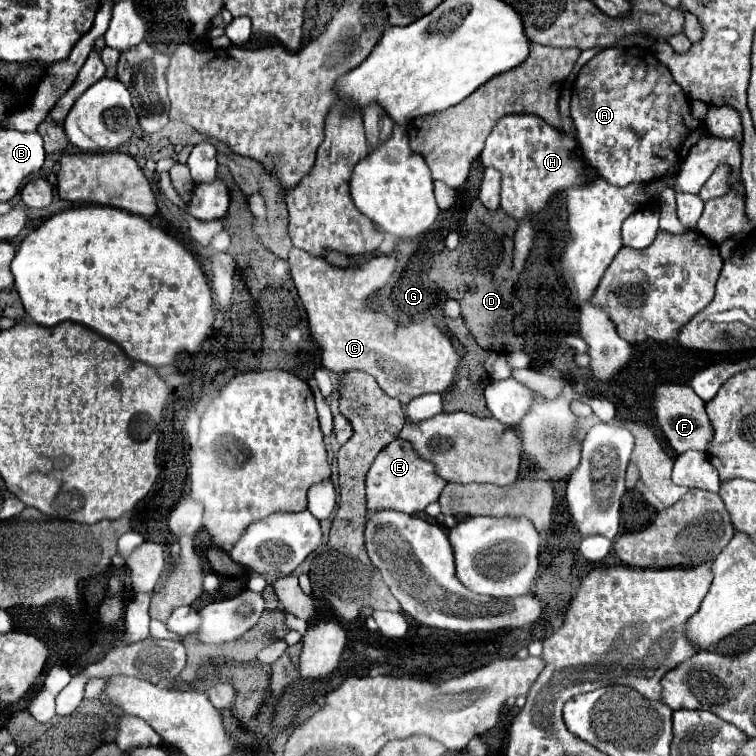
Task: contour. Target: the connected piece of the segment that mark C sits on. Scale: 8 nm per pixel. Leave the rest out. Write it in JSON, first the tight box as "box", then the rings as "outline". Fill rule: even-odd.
{"box":[288,248,460,406],"outline":[[[292,248],[288,262],[298,296],[308,312],[310,334],[322,348],[324,368],[332,372],[362,370],[404,406],[420,394],[444,392],[452,384],[460,358],[446,334],[432,322],[396,326],[384,312],[366,308],[366,298],[390,280],[396,268],[392,256],[376,256],[362,268],[336,268],[318,256]]]}

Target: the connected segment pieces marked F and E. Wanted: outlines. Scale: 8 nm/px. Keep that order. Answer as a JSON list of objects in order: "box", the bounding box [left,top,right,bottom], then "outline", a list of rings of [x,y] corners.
[{"box":[652,382,712,454],"outline":[[[672,382],[660,384],[652,396],[652,410],[654,410],[656,422],[658,422],[658,428],[664,436],[664,440],[670,444],[670,448],[674,452],[678,452],[678,454],[682,454],[686,450],[706,452],[706,446],[712,440],[712,426],[710,426],[706,410],[704,410],[704,400],[690,386],[672,384]]]},{"box":[366,438,448,514],"outline":[[[398,438],[376,456],[366,476],[368,510],[390,508],[390,510],[406,512],[406,514],[418,514],[428,504],[440,498],[446,484],[448,482],[436,474],[436,468],[432,462],[426,462],[424,458],[420,458],[410,442]]]}]

